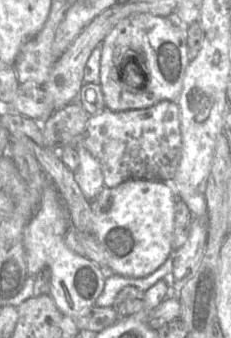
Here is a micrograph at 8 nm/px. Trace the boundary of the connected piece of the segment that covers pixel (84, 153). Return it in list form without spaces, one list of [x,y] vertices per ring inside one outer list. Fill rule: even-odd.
[[[77,144],[79,167],[74,172],[76,183],[87,200],[92,200],[104,187],[103,175],[97,160],[83,146]]]

